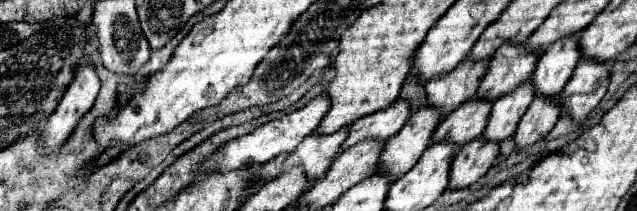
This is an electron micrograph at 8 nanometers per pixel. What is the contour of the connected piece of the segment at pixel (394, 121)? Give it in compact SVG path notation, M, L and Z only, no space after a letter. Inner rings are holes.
M394 101L382 111L364 115L350 125L350 135L344 141L342 149L348 149L362 139L390 139L392 135L396 135L396 131L400 131L408 117L410 117L408 101Z

